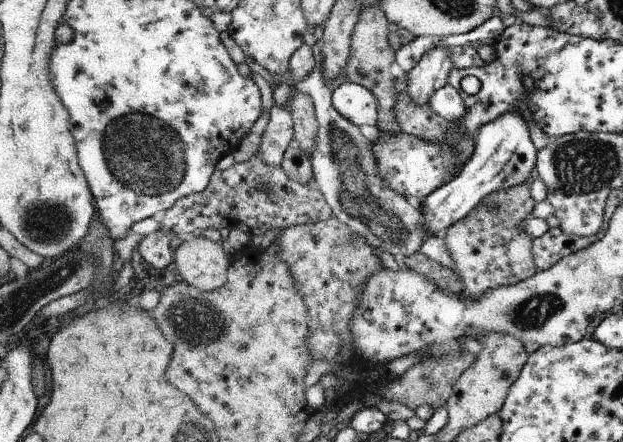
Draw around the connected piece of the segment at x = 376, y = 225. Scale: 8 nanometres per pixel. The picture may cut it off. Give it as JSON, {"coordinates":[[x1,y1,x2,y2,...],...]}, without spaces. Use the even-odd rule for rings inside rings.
{"coordinates":[[320,43,312,47,316,59,314,70,296,83,295,91,311,96,319,131,316,148,311,155,313,184,332,209,332,215,350,226,356,234,363,236,371,246,379,251,388,251,399,264,403,259,419,251,430,236,424,232,424,215,407,202,407,198,390,190,378,174,372,145,359,130,359,126,347,121,332,104,332,90,326,84,322,72,322,51]]}

